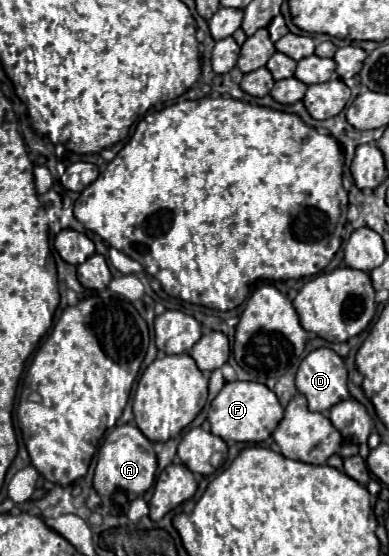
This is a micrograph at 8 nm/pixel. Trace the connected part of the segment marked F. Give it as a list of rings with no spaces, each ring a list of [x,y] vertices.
[[[232,381],[222,387],[216,399],[210,403],[208,421],[212,425],[212,433],[224,441],[238,441],[238,443],[262,443],[266,441],[272,431],[278,427],[284,409],[278,397],[262,383],[252,381]]]

